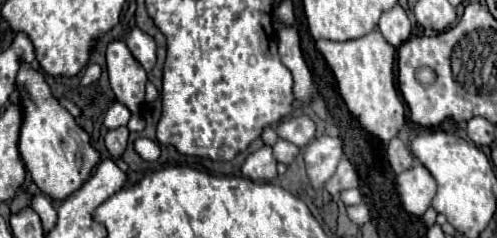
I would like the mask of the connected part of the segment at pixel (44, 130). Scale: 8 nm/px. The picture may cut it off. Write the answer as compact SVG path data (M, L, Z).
M24 64L16 76L16 88L22 94L24 110L24 122L20 130L22 160L40 192L52 202L64 202L92 176L100 162L100 152L90 144L88 132L80 128L74 116L50 94L50 88L40 72L34 72L28 64Z

